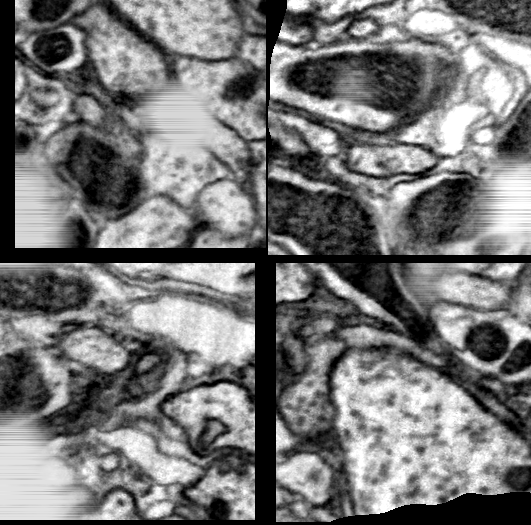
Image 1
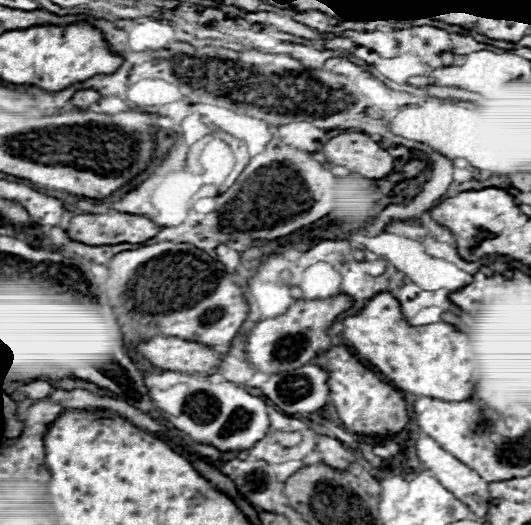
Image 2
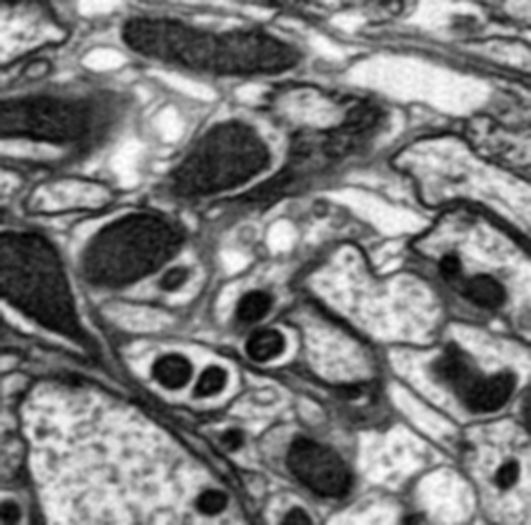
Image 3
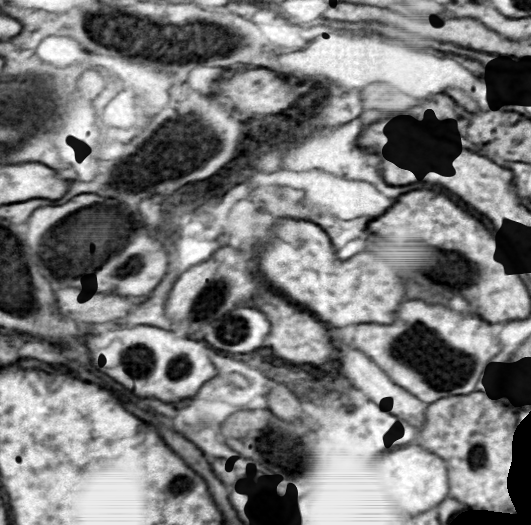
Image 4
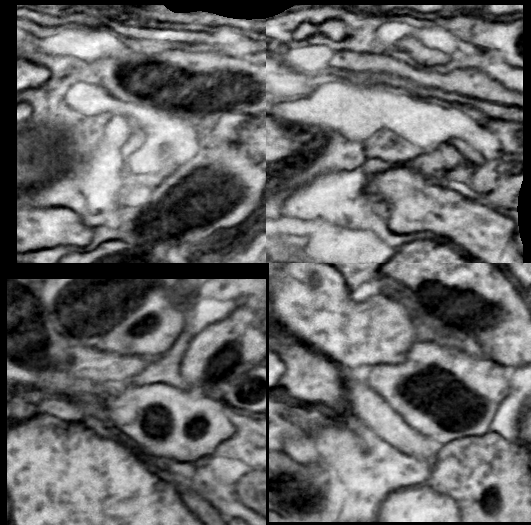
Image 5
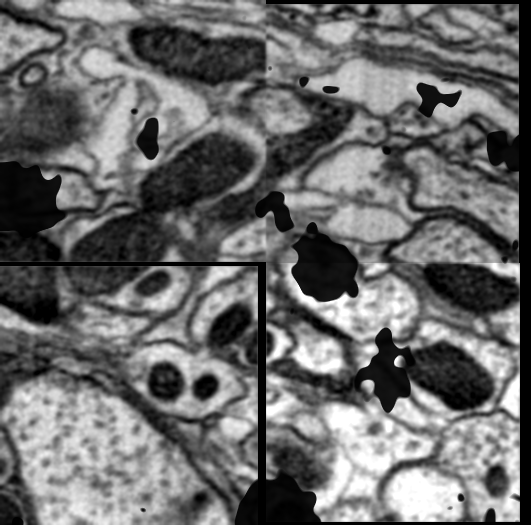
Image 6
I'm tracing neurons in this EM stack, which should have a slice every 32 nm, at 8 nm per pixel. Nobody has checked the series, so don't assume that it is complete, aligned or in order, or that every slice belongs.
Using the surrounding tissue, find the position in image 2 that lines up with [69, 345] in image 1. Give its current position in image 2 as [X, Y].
[337, 150]

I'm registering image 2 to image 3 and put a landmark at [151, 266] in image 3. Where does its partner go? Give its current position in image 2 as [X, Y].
[186, 303]

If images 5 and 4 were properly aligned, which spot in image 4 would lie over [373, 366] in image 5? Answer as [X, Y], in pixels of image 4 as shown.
[359, 325]

